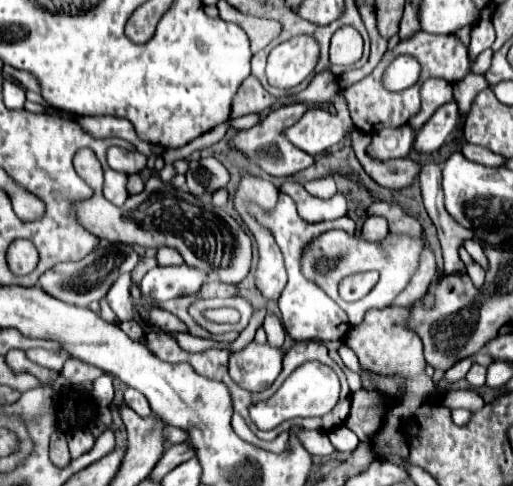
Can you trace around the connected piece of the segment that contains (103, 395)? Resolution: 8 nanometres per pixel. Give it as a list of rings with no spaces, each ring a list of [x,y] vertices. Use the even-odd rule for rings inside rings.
[[[103,374],[101,378],[97,378],[93,382],[93,398],[97,400],[99,406],[109,406],[113,400],[113,384],[111,384],[111,376]]]

